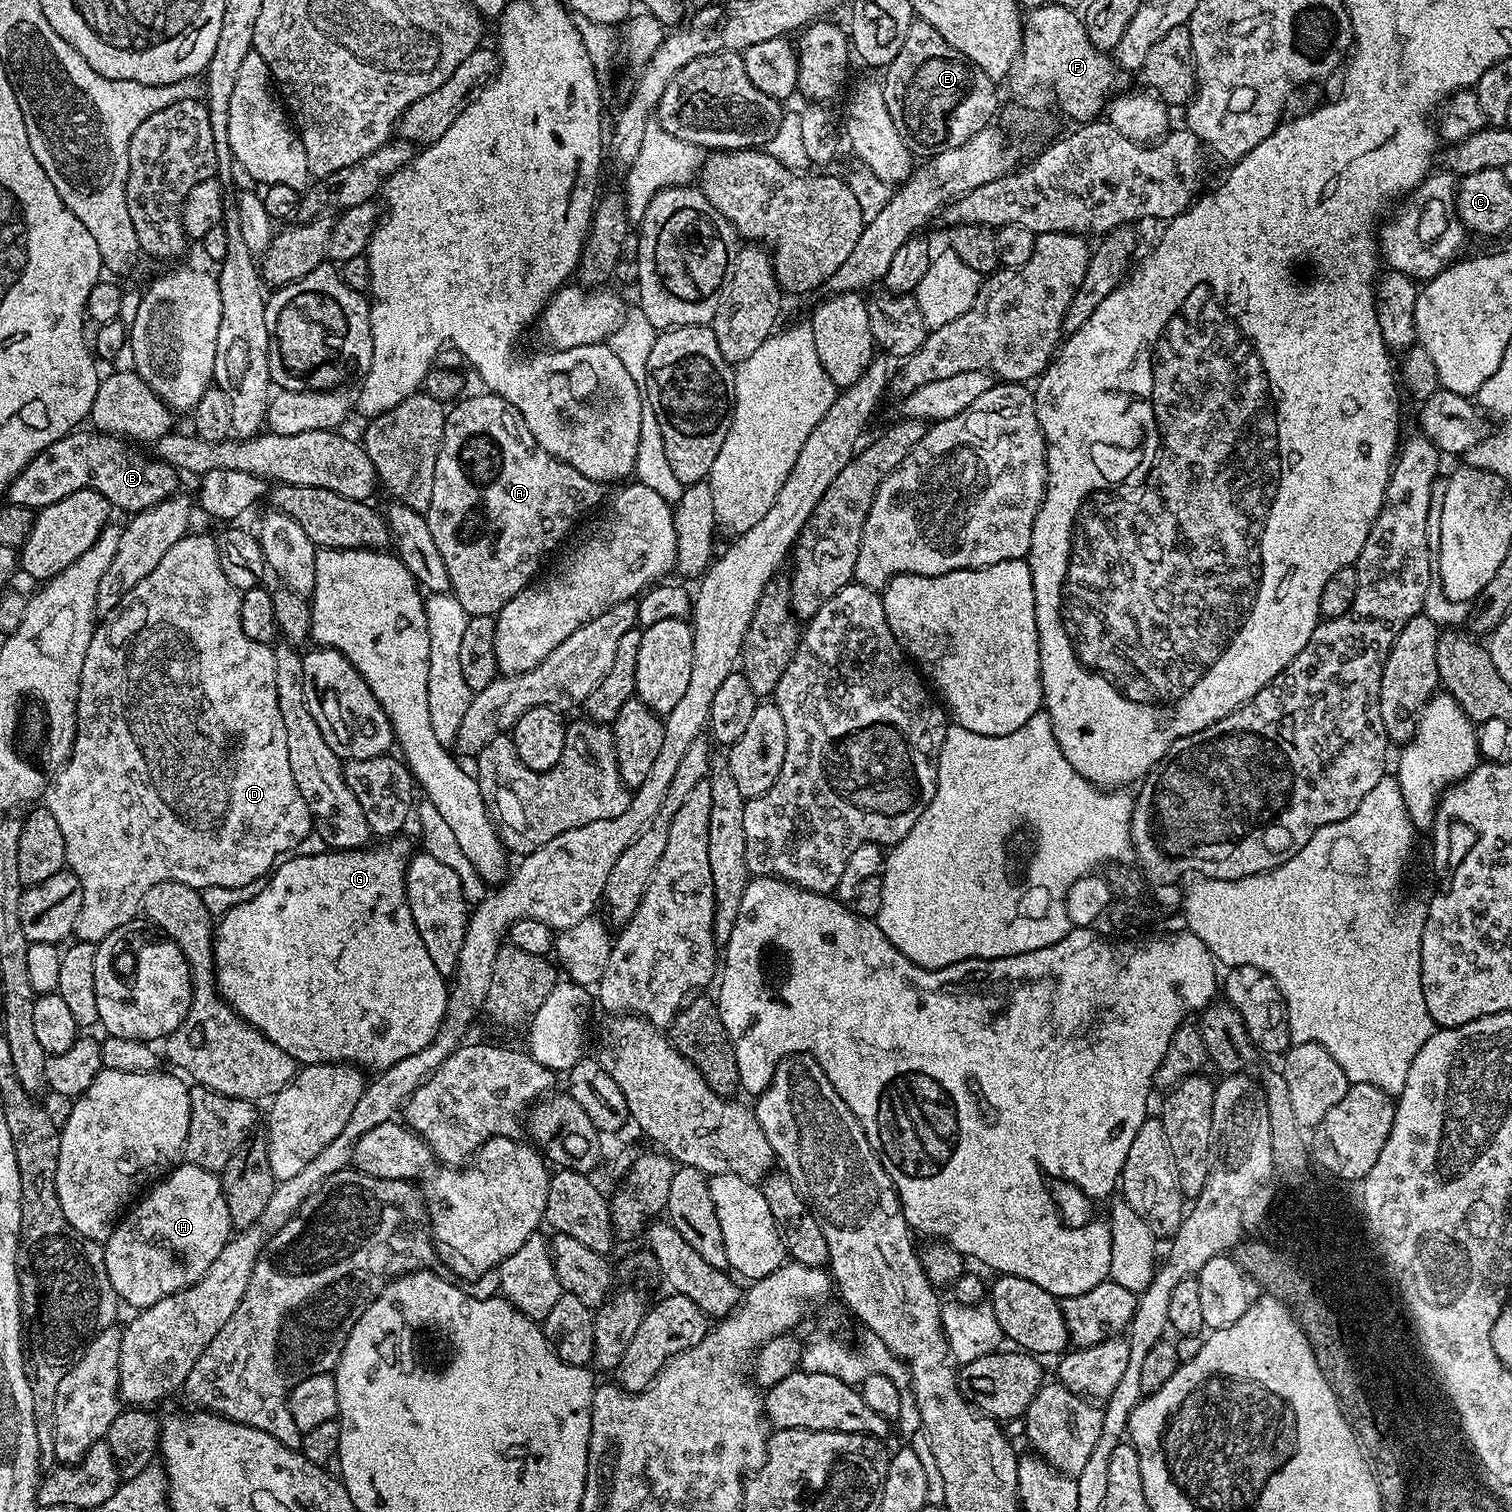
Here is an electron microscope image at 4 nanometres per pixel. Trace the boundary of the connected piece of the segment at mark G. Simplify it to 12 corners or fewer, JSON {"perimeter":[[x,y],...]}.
{"perimeter":[[414,847],[293,855],[215,925],[216,986],[301,1065],[393,1068],[449,985]]}

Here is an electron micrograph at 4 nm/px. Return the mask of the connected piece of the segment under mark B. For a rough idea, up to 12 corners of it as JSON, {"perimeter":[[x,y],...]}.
{"perimeter":[[77,430],[16,475],[39,510],[92,488],[127,514],[177,495],[178,472],[127,439]]}

